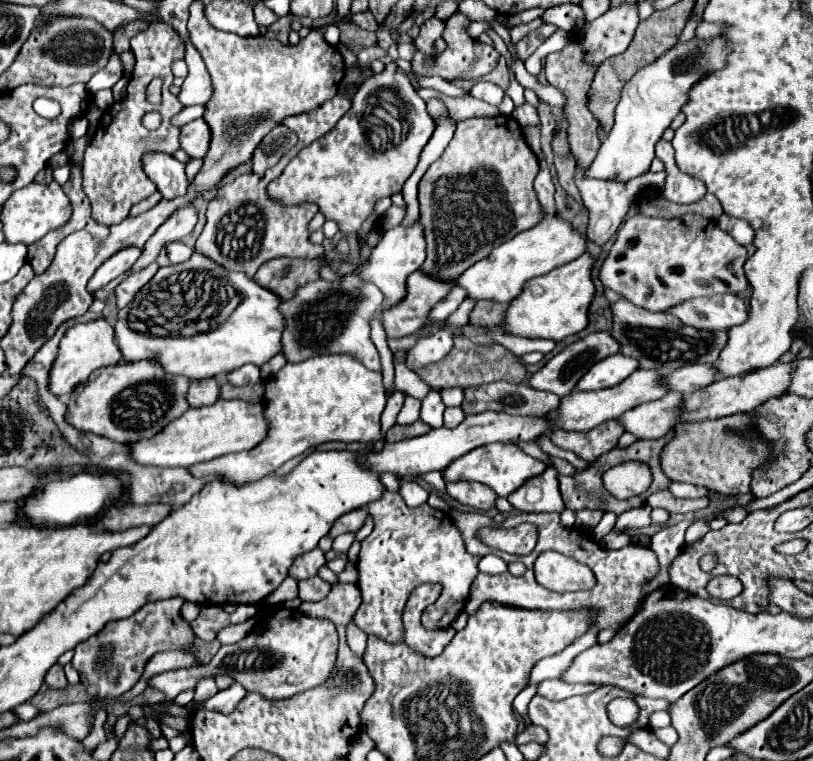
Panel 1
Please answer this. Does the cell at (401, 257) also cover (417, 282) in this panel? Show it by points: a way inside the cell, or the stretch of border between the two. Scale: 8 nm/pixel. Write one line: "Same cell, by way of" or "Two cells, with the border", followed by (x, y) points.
Two cells, with the border (379, 311), (388, 310), (400, 301), (403, 301), (407, 295), (408, 277), (420, 270)

